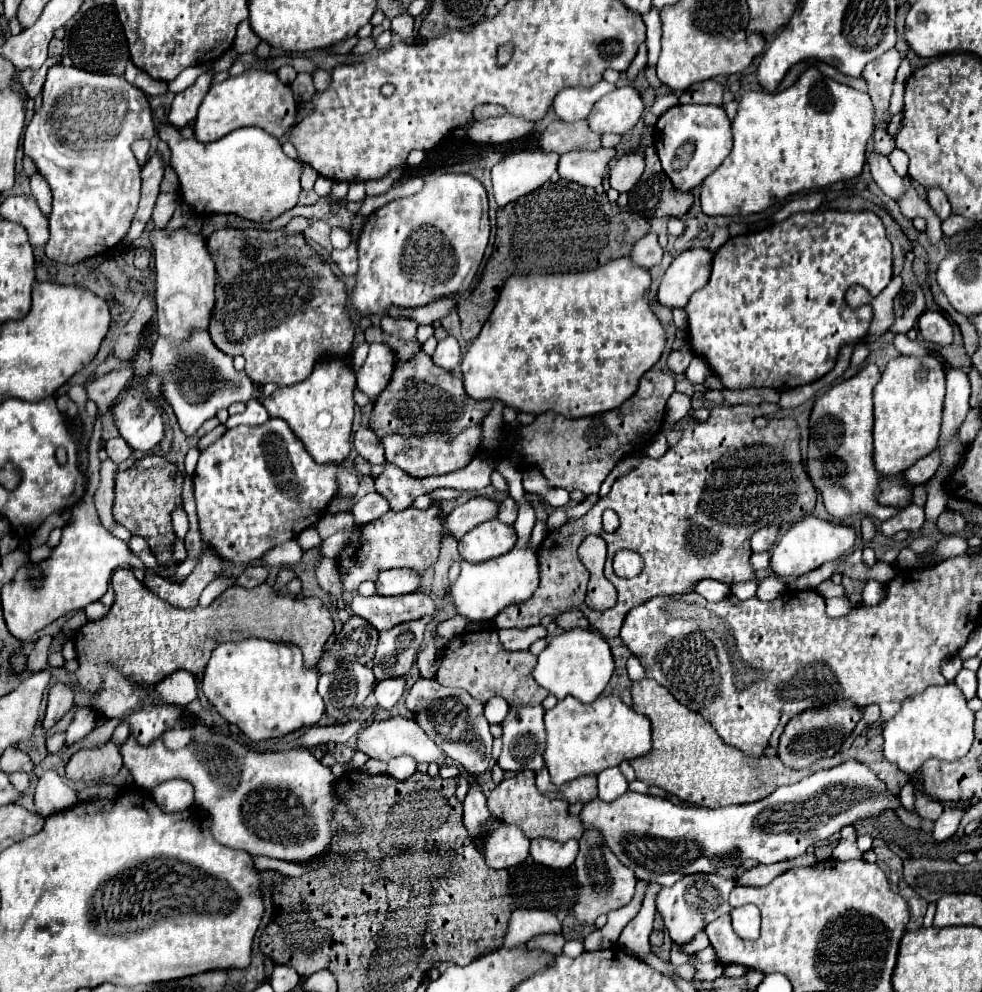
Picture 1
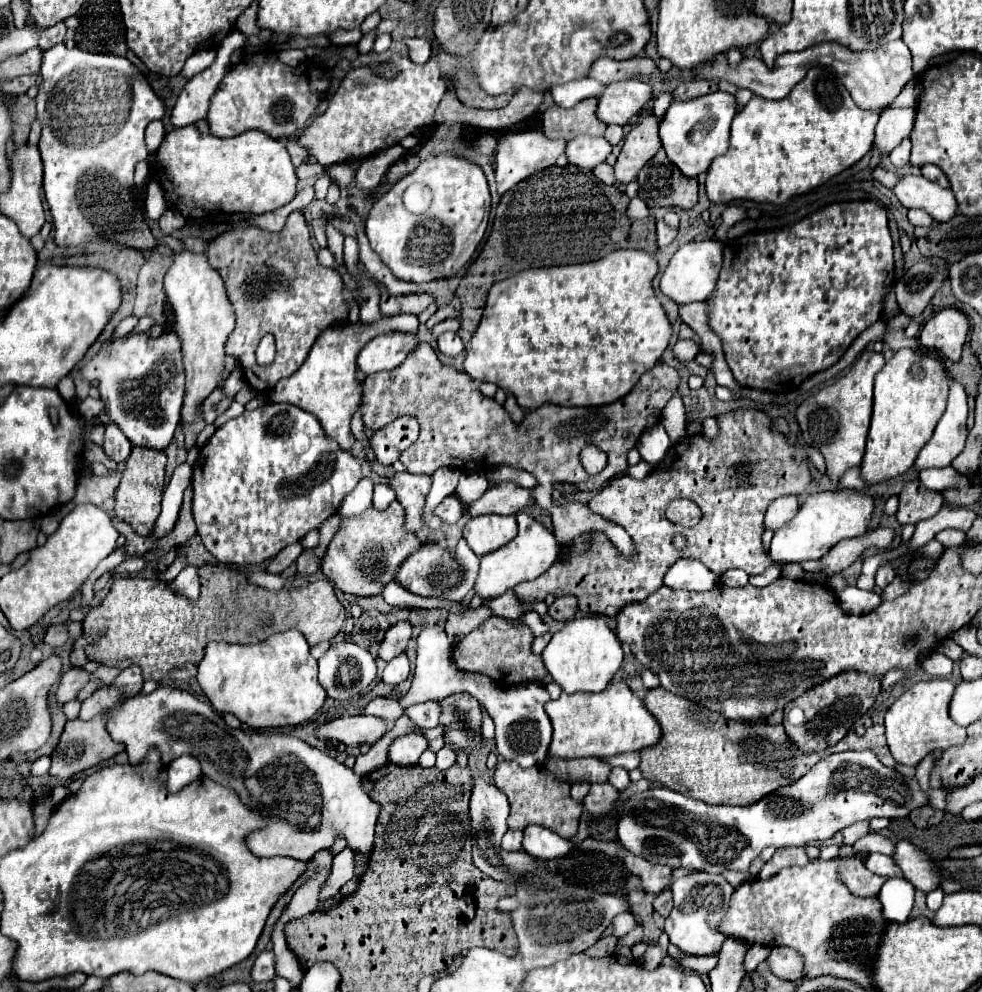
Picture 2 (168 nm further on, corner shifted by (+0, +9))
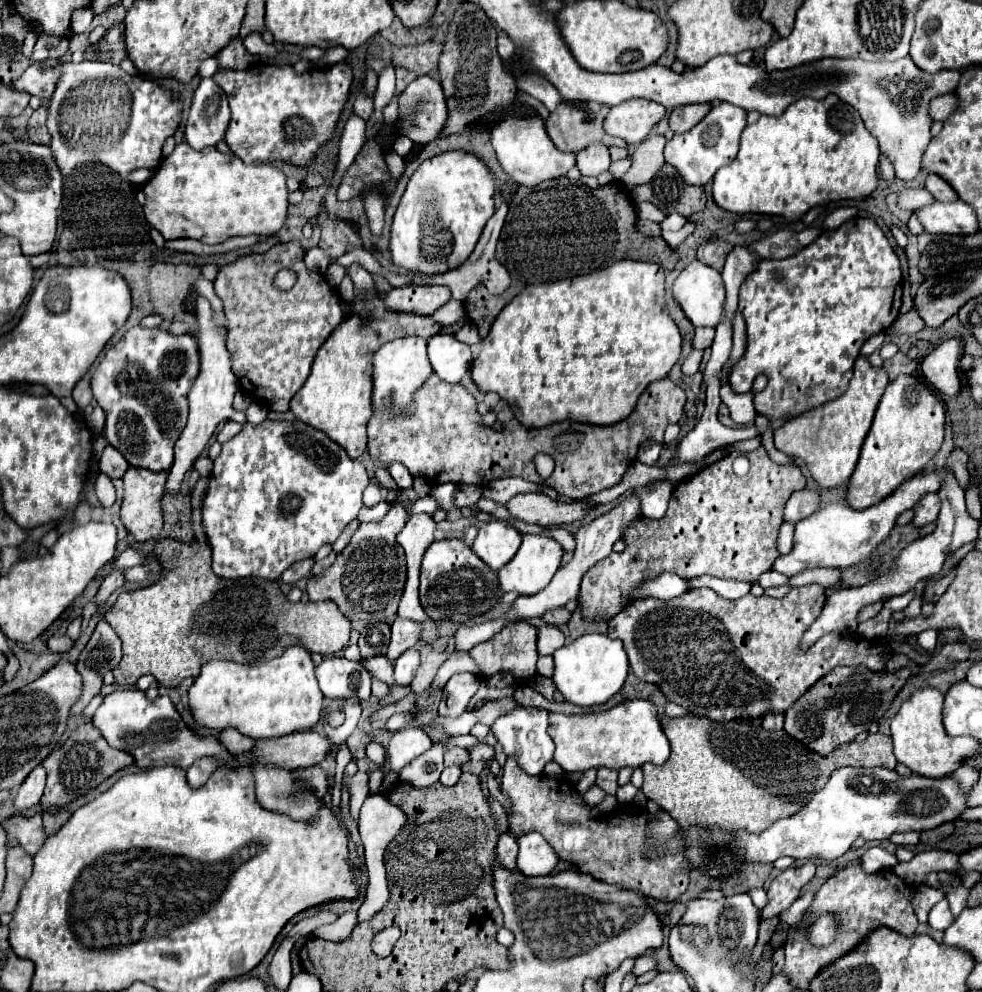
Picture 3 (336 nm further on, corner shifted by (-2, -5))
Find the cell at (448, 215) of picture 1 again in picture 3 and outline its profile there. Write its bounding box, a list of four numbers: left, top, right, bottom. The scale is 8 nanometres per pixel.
[390,153,494,277]

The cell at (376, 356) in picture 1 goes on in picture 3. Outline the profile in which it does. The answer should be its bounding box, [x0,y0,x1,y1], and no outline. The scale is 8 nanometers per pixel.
[372,337,432,409]

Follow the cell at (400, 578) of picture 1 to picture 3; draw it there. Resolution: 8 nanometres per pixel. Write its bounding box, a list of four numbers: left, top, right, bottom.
[420,539,502,623]

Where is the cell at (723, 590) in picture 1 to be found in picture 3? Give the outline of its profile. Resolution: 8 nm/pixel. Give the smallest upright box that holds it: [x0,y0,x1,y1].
[636,573,690,599]

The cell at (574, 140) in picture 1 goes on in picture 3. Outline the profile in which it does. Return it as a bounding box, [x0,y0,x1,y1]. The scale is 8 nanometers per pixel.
[546,103,626,153]

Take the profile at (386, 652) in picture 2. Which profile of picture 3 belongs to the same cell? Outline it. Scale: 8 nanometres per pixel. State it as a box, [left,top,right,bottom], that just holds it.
[366,657,394,685]

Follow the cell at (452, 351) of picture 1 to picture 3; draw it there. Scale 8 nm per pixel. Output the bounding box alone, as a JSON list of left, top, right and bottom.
[428,333,472,383]

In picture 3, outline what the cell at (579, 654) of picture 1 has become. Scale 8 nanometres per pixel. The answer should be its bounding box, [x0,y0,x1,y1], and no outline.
[552,633,628,707]

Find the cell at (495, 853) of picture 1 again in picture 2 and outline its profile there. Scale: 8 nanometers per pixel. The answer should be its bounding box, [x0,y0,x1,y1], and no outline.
[502,829,522,851]

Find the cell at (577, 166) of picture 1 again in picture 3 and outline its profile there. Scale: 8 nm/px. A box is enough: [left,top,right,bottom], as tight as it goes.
[576,143,610,177]

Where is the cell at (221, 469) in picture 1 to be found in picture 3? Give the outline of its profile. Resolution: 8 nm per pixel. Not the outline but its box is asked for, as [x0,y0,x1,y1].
[202,419,370,579]

